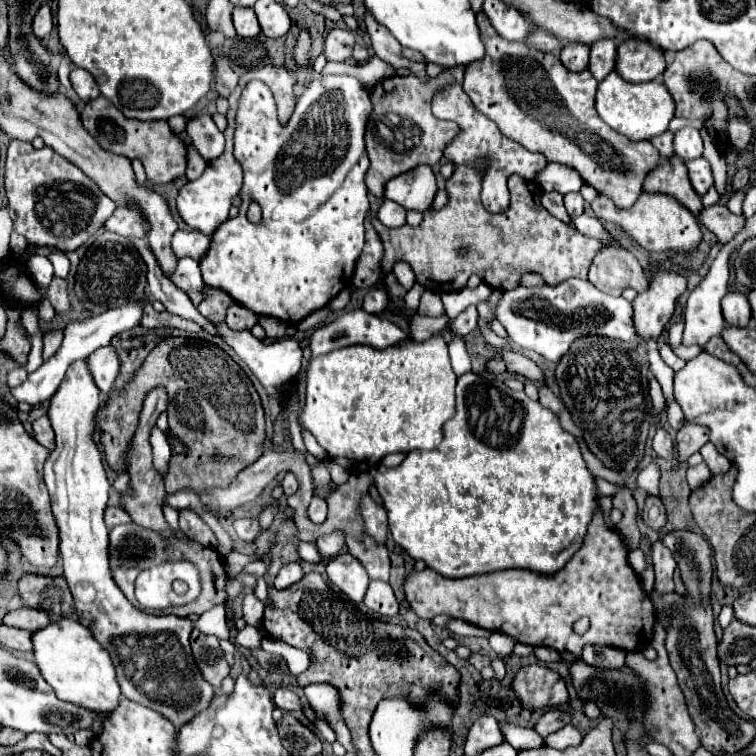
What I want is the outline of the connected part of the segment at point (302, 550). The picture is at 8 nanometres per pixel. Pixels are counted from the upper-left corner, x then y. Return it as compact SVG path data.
M300 543L298 545L298 555L300 555L302 561L308 561L308 563L320 563L322 561L314 543Z

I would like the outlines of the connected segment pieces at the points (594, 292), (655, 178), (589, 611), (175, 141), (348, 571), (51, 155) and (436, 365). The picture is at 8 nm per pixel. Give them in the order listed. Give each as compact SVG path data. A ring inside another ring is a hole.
M568 279L556 287L542 285L542 287L520 287L520 289L504 291L500 303L494 309L494 317L504 325L508 337L514 343L532 349L550 361L558 361L570 349L570 343L584 335L604 335L640 345L648 357L650 371L662 385L666 397L668 423L676 431L682 429L684 413L672 395L674 371L660 359L656 339L642 339L636 333L632 321L632 303L628 303L624 297L612 297L608 293L602 293L590 281L584 279Z
M680 157L662 159L652 173L644 179L644 191L648 193L666 193L680 201L686 209L690 209L694 215L702 209L700 195L692 189L690 179L686 175L686 165L680 161Z
M598 509L592 523L588 525L588 535L584 537L584 547L574 553L574 557L554 575L542 577L540 573L526 571L526 569L504 569L488 575L476 575L476 577L464 577L464 579L448 579L432 569L424 571L412 571L410 577L404 579L404 595L410 605L410 609L420 617L432 621L436 615L448 615L462 621L468 621L476 627L488 629L488 631L500 631L510 637L514 637L520 643L526 645L548 645L556 649L558 653L574 653L580 657L584 645L612 645L624 651L642 651L652 641L652 627L654 627L654 605L646 597L646 593L640 587L638 575L628 565L628 551L624 547L624 541L616 529L608 529L602 521L602 511ZM580 617L590 619L590 629L586 635L576 635L572 631L572 623Z
M100 95L98 99L84 105L84 109L80 111L80 121L102 149L114 155L122 155L130 161L140 159L146 171L146 179L152 185L166 185L182 177L186 171L186 163L188 163L186 143L176 133L172 133L166 119L154 119L154 121L144 121L144 123L136 119L128 119L106 97Z
M340 553L326 563L328 579L346 593L354 603L360 603L368 589L368 573L350 553Z
M14 139L8 145L4 177L8 207L18 213L14 231L24 235L28 245L34 247L52 247L64 253L76 251L116 209L116 203L108 199L90 177L50 147L34 149L32 143Z
M404 339L388 349L352 345L314 357L306 373L306 399L300 415L302 427L310 431L328 457L348 471L366 471L390 453L414 449L436 449L444 439L444 423L454 417L456 373L452 371L444 339Z

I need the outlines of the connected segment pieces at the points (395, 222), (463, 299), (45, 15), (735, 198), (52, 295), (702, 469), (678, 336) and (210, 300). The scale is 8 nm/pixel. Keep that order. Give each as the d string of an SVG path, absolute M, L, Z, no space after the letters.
M388 199L382 201L376 217L386 227L402 227L402 225L406 225L406 211L404 211L404 207L400 207L400 205L396 205L394 201L388 201Z
M484 282L475 289L465 287L458 291L442 293L441 299L449 317L449 322L445 329L450 329L450 323L469 305L477 305L480 301L487 301L491 293L492 292L489 292L489 286Z
M42 5L38 9L38 13L34 15L34 21L32 21L32 33L36 33L36 37L44 39L50 31L52 31L54 23L52 23L52 11L48 5Z
M737 191L730 196L730 198L726 204L726 207L728 207L728 209L731 213L733 213L735 215L741 215L743 200L744 200L744 192Z
M54 279L46 291L46 297L50 299L52 307L58 311L58 313L68 313L70 309L70 297L66 293L66 279Z
M696 465L696 467L688 469L688 485L692 491L700 489L700 485L704 485L710 477L712 477L712 473L706 465Z
M676 321L676 323L670 325L670 329L668 329L668 343L670 345L680 345L682 343L682 329L684 329L682 321Z
M208 289L210 293L208 293L208 297L200 303L200 307L198 307L198 311L206 317L206 319L210 319L210 321L214 321L214 323L224 323L224 315L226 315L226 309L234 303L232 299L230 299L230 295L226 295L224 291L220 291L220 289Z

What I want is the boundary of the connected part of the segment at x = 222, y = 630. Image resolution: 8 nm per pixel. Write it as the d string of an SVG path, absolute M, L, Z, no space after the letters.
M214 605L206 613L202 613L200 619L196 621L196 627L202 633L216 635L218 639L230 639L230 631L226 627L226 607L224 605Z

